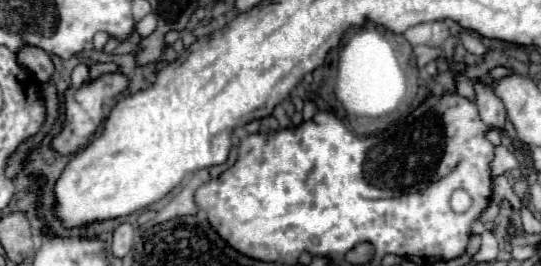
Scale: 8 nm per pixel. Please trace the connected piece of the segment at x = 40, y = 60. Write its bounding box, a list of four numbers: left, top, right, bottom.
[17,46,55,82]

